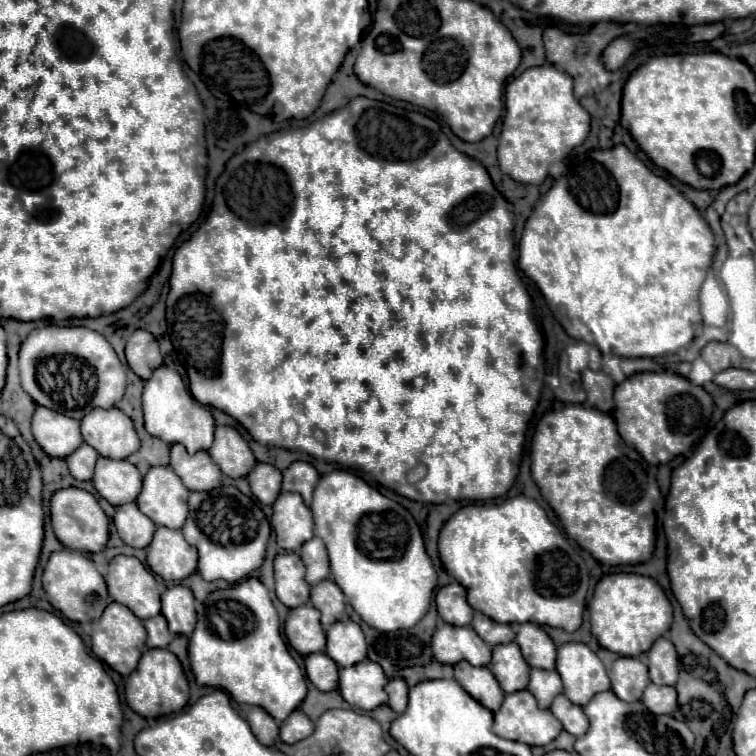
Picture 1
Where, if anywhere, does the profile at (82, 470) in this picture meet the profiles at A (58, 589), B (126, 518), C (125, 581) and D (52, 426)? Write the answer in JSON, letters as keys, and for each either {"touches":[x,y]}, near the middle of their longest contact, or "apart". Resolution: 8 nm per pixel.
{"A":"apart","B":"apart","C":"apart","D":{"touches":[73,451]}}

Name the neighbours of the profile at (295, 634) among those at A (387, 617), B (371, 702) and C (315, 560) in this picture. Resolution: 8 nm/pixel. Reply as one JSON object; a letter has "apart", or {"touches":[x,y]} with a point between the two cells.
{"A":"apart","B":"apart","C":"apart"}

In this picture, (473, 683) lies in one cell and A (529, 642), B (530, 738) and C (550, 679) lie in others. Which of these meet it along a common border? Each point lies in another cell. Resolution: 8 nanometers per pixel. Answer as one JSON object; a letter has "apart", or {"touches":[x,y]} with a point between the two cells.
{"A":"apart","B":{"touches":[501,704]},"C":"apart"}

